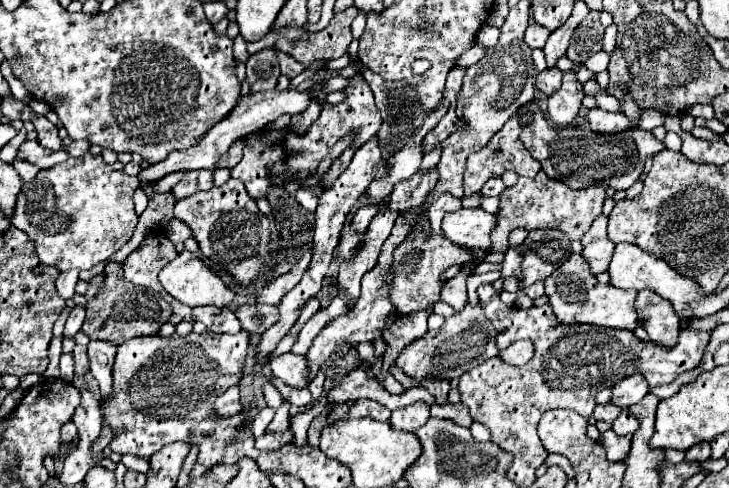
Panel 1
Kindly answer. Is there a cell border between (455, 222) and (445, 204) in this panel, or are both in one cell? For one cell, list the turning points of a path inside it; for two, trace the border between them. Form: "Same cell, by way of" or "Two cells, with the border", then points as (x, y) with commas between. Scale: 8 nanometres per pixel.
Two cells, with the border (444, 235), (442, 229), (443, 218), (446, 217), (447, 214), (450, 214), (451, 212), (457, 212), (457, 210), (464, 208)

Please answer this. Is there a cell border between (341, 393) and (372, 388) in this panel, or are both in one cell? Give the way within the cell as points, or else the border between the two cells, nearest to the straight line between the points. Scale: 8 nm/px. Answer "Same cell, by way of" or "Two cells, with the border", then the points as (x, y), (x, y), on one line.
Same cell, by way of (356, 392)

